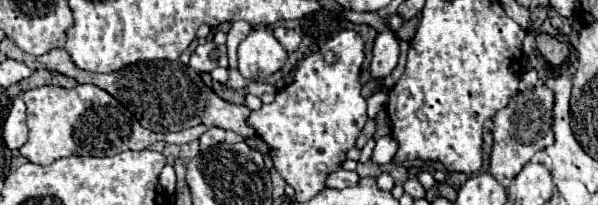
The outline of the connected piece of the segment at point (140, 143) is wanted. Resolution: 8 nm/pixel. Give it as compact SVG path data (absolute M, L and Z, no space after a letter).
M77 84L75 88L33 88L23 92L23 102L27 104L29 140L19 152L33 164L51 164L65 156L113 156L123 150L145 150L159 140L169 144L187 144L198 140L207 130L203 124L165 136L145 130L121 102L93 84Z

